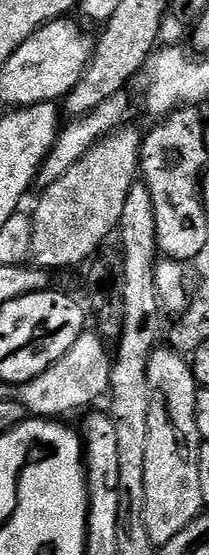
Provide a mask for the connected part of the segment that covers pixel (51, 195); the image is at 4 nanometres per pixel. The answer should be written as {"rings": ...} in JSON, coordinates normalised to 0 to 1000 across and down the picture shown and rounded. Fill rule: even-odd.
{"rings":[[[622,222],[478,247],[330,308],[211,335],[196,364],[148,384],[158,447],[148,470],[172,483],[278,488],[402,479],[464,445],[565,418],[589,366],[665,319],[679,234]],[[411,468],[411,470],[407,470]],[[407,470],[407,472],[402,472]]]}

